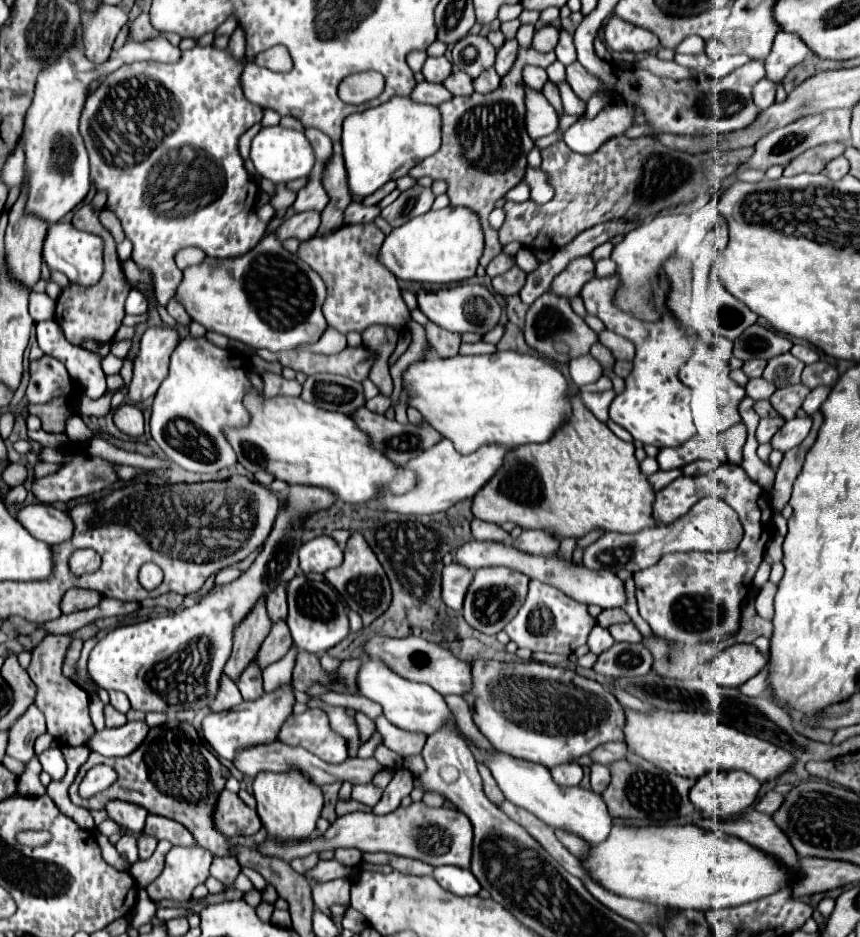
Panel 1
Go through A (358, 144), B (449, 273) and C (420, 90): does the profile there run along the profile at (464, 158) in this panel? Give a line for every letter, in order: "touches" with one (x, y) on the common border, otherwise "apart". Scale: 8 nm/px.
A: touches (440, 142)
B: touches (479, 223)
C: touches (444, 101)

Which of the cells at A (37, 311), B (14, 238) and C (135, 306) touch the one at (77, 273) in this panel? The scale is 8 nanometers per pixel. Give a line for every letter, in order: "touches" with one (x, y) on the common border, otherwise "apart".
A: apart
B: touches (43, 242)
C: apart

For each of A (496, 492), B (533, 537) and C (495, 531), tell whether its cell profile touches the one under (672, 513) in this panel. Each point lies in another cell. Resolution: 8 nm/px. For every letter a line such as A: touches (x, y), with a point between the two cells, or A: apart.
A: touches (653, 509)
B: apart
C: apart

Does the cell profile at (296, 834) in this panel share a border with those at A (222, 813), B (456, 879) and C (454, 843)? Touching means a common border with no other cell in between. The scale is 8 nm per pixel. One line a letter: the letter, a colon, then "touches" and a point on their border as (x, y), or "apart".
A: touches (259, 818)
B: apart
C: touches (288, 841)

